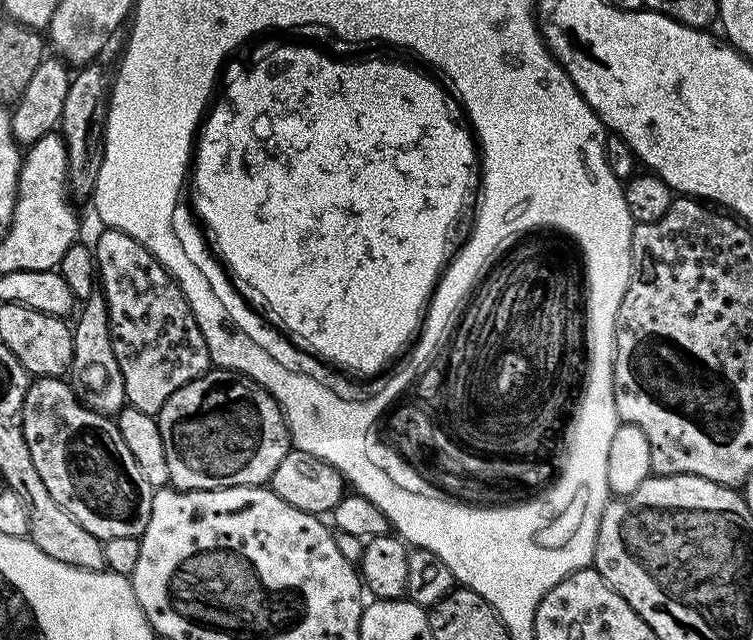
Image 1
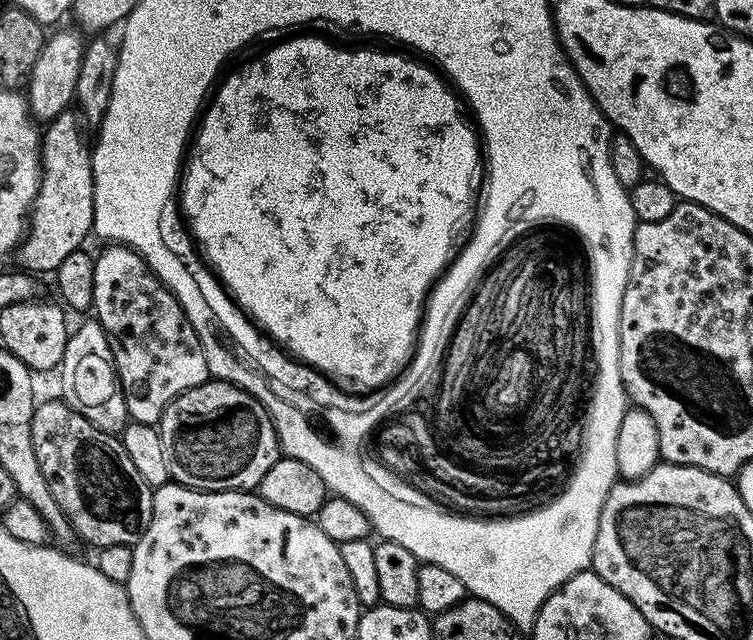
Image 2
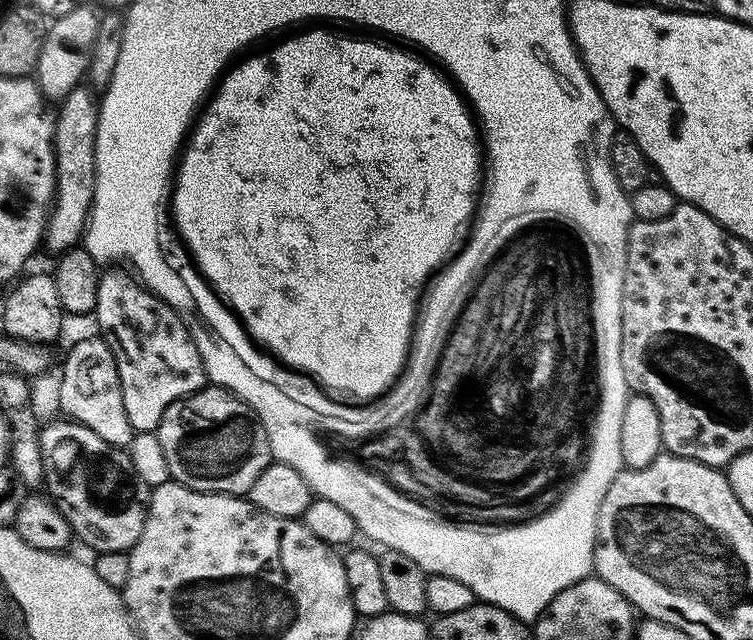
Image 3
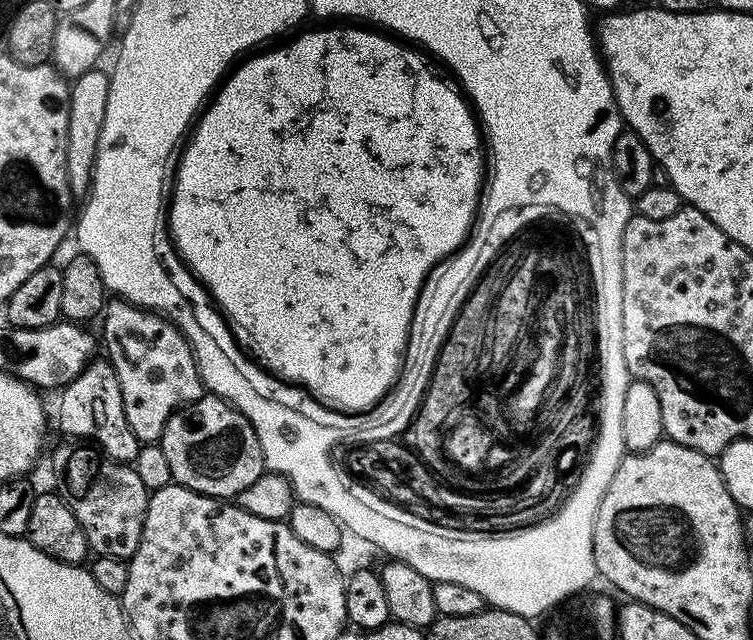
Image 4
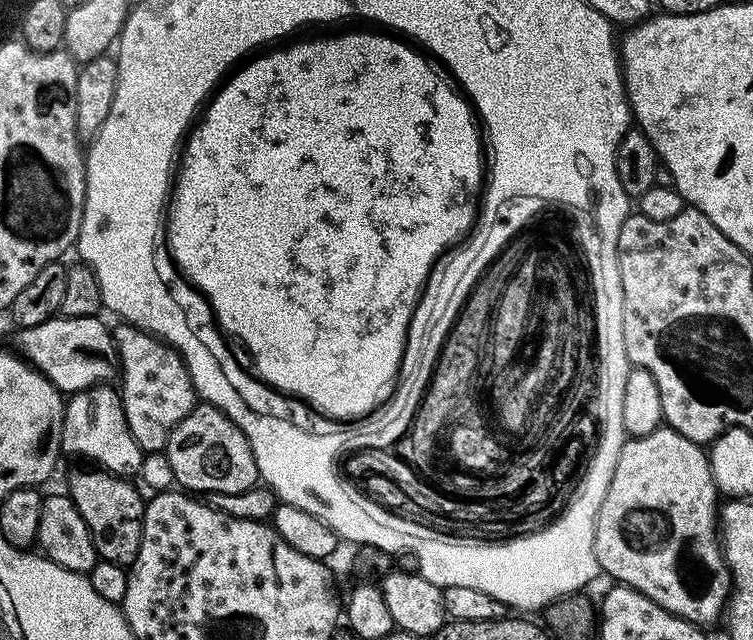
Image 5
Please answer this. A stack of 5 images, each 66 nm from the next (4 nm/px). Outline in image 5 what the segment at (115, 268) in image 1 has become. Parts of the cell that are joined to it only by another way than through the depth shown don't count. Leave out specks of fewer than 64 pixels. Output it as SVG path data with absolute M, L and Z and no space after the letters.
M120 322L117 325L114 335L118 380L119 383L124 383L119 385L118 391L124 402L126 426L130 426L134 442L138 442L146 454L165 451L172 427L182 422L182 418L186 418L186 414L190 414L198 403L196 387L190 378L186 362L165 340L159 340L132 324Z

